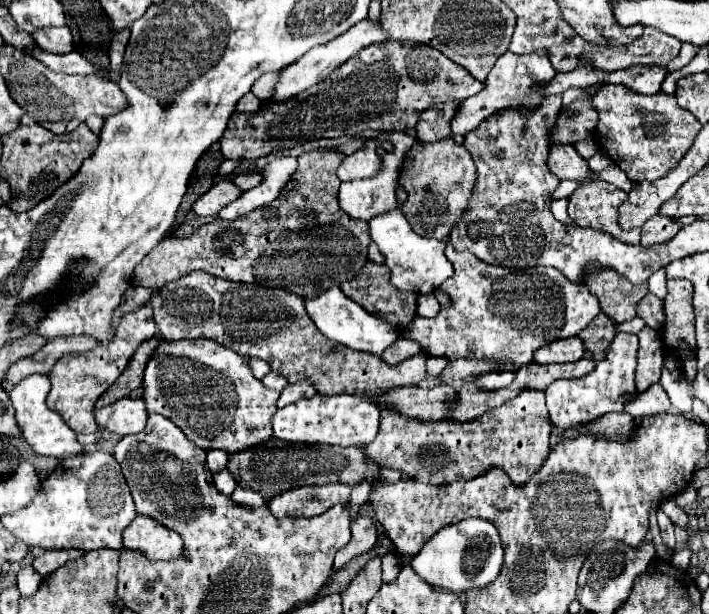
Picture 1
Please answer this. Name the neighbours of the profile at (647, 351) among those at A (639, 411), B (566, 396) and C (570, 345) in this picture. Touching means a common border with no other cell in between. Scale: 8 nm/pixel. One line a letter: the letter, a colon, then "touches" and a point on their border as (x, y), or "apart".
A: touches (648, 387)
B: touches (636, 364)
C: apart

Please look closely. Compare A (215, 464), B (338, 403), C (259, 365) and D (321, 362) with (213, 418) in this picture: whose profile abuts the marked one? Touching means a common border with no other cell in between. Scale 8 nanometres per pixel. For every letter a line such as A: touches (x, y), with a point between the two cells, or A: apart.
A: touches (219, 449)
B: touches (271, 423)
C: touches (251, 371)
D: touches (210, 338)

